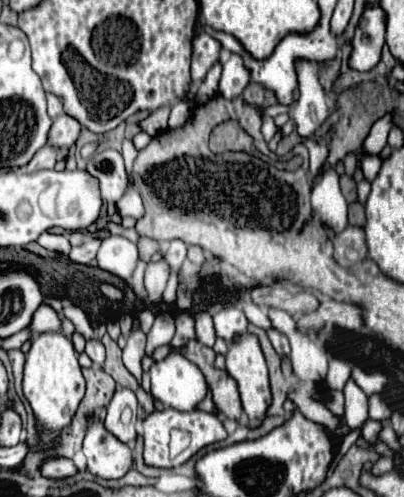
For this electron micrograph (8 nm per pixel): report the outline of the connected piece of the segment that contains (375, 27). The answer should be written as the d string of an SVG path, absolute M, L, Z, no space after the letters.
M381 7L365 9L353 37L353 53L349 59L351 69L369 71L379 63L381 47L385 43L385 11Z

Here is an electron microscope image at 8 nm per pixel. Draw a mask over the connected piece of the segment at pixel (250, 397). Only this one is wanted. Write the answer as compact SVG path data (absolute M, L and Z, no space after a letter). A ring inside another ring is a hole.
M241 335L237 337L231 347L227 357L227 373L235 379L237 387L239 387L239 395L241 395L241 405L243 411L249 417L249 427L255 429L263 423L267 409L271 405L271 387L269 387L269 375L267 375L267 365L265 365L265 357L261 355L261 347L257 343L255 335Z

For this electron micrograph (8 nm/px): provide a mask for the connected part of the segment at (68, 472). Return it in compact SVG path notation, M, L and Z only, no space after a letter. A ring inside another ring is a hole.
M49 459L49 463L43 463L41 473L43 477L51 479L67 479L77 473L77 465L71 459Z

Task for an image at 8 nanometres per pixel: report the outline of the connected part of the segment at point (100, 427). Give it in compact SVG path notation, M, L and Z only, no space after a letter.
M91 419L87 435L83 441L83 453L87 457L87 467L95 477L101 479L121 479L131 467L133 457L127 443L121 443L111 435L99 419Z

